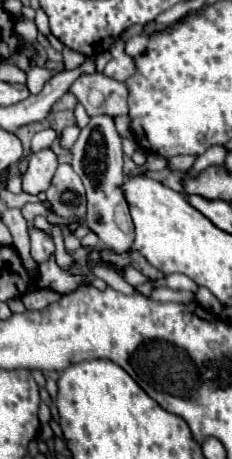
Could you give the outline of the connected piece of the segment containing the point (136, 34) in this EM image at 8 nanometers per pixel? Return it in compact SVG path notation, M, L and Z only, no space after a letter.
M133 25L129 27L122 36L129 36L126 39L125 52L131 57L142 53L148 44L148 34L142 34L143 26Z

